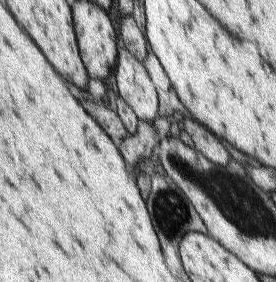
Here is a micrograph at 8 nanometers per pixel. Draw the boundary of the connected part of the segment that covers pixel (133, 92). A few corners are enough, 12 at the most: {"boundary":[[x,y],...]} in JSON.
{"boundary":[[123,49],[115,91],[138,119],[155,121],[158,93],[143,64]]}

